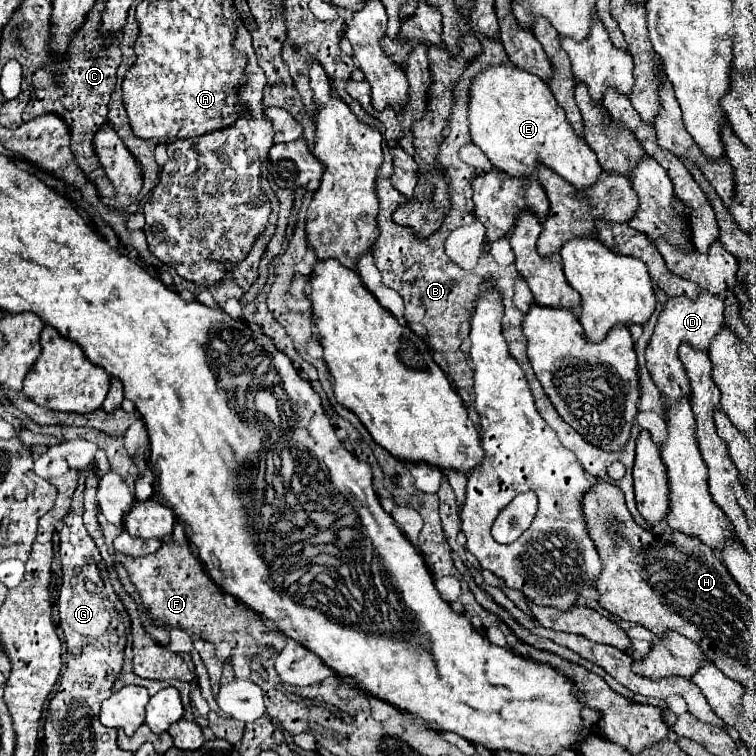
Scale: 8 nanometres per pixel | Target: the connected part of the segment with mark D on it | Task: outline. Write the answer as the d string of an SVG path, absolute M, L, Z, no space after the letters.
M700 289L698 299L690 301L686 297L674 297L674 299L666 299L664 309L658 317L652 341L646 349L646 367L652 375L652 381L656 383L656 387L662 393L662 399L666 405L674 405L674 401L678 401L678 397L688 397L690 395L690 379L684 371L684 365L678 357L678 349L682 343L688 343L692 349L698 351L708 351L710 341L714 339L714 333L718 333L718 329L724 323L724 303L706 293L704 289Z

